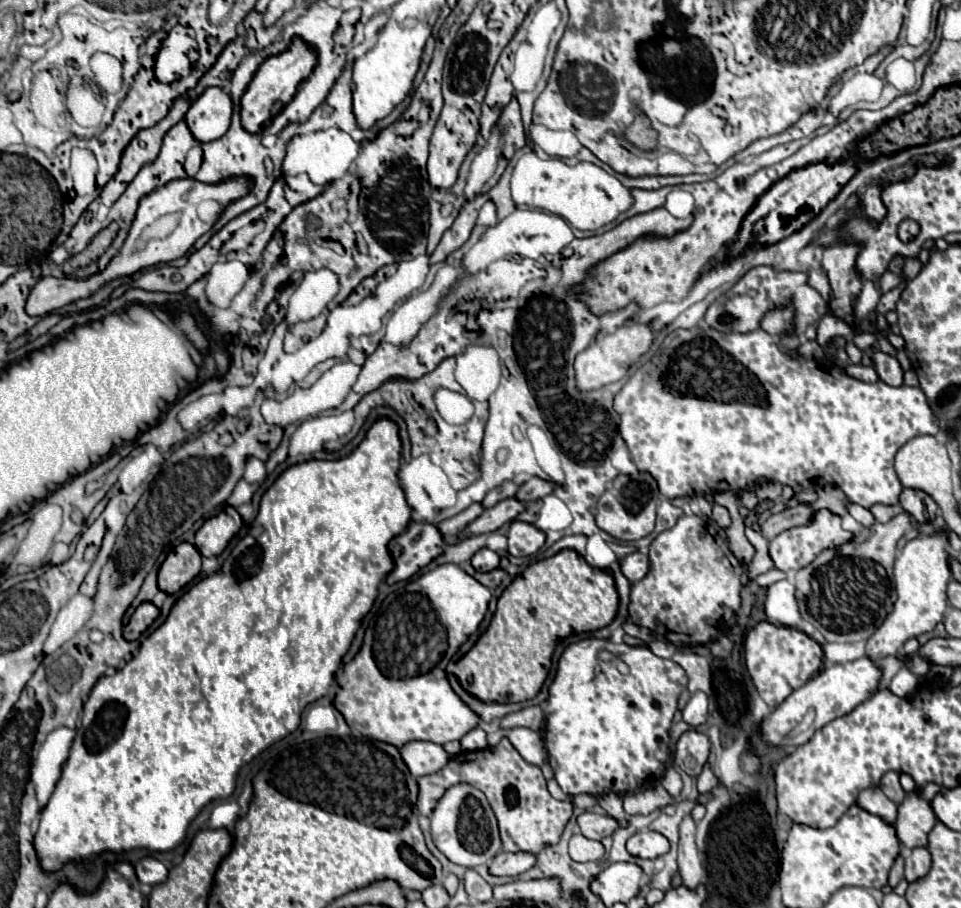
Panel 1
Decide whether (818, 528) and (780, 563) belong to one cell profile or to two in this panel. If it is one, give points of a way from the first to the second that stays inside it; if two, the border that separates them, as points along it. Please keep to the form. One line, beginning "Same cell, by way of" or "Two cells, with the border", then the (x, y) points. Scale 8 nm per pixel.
Same cell, by way of (803, 543), (790, 555)

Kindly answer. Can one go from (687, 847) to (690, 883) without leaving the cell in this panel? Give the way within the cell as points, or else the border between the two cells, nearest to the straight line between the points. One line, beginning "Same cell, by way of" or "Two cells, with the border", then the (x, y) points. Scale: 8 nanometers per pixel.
Same cell, by way of (695, 870)

